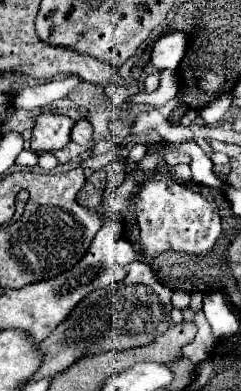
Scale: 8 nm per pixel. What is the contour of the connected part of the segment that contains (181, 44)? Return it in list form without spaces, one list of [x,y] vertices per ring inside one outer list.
[[[172,32],[172,34],[166,34],[160,40],[156,40],[152,64],[158,72],[160,70],[176,70],[184,58],[184,54],[186,54],[186,38],[178,40],[176,32]]]

